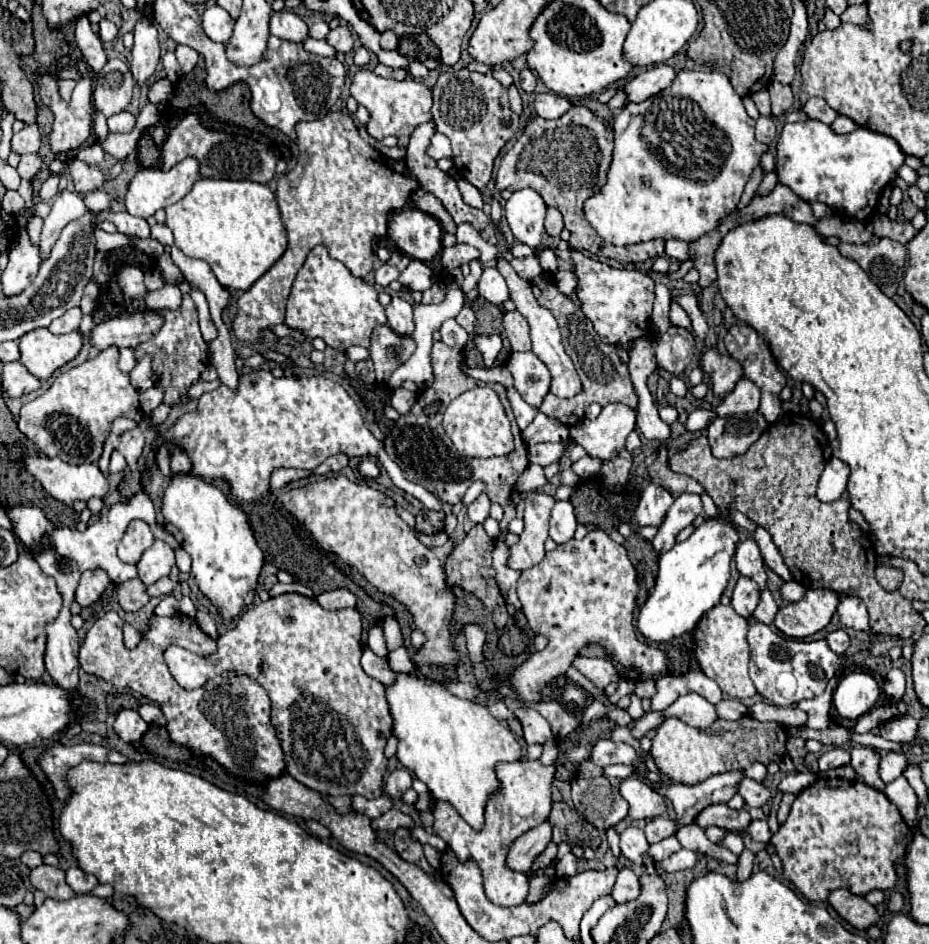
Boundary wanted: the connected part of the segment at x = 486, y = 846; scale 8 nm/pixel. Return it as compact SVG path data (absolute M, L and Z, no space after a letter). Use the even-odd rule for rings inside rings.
M519 759L513 763L497 763L495 775L499 787L489 795L485 805L485 823L481 831L471 829L463 817L453 809L447 801L435 801L433 805L433 833L439 835L459 857L461 863L473 859L483 875L485 895L491 903L501 907L515 907L521 905L527 897L529 889L529 875L513 871L507 865L507 853L515 839L523 833L541 825L549 819L551 813L551 781L555 779L555 765L543 765L541 761L527 761Z

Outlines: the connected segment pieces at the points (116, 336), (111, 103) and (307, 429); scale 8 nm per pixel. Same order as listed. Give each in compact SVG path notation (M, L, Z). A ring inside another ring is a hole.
M155 313L115 317L101 325L95 325L89 333L89 343L97 351L107 349L109 345L135 347L147 341L147 337L151 337L155 329L159 329L159 317L155 317Z
M111 59L101 69L99 77L95 79L93 89L93 101L95 107L105 115L111 117L115 113L121 113L133 93L133 77L123 59Z
M251 371L243 375L239 381L239 389L231 391L221 385L215 391L209 391L199 397L199 407L193 413L179 417L171 427L163 433L175 437L177 443L185 453L189 453L193 461L193 473L205 479L227 479L231 483L231 491L239 501L255 501L269 489L269 475L273 469L279 467L293 467L293 469L309 469L313 471L321 465L327 457L333 455L347 455L347 457L367 457L377 455L377 459L385 465L393 485L403 489L405 493L419 499L427 509L442 511L442 502L427 493L421 485L413 485L401 473L401 469L387 457L383 451L383 443L377 441L371 431L365 427L363 417L355 405L355 401L345 393L341 385L325 377L273 377L271 371Z

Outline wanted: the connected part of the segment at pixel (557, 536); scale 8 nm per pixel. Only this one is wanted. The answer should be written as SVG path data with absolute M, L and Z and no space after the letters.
M557 501L549 517L549 537L555 543L567 543L569 539L573 539L575 529L577 529L577 521L573 513L573 505L569 501Z

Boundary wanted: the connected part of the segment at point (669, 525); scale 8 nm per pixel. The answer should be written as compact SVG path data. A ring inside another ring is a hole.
M691 493L679 495L675 499L675 503L671 505L671 509L667 511L663 523L659 525L659 531L657 531L655 539L653 539L655 551L659 555L667 553L675 545L675 537L679 535L679 531L683 531L687 525L691 525L697 515L703 515L701 497L691 495Z

